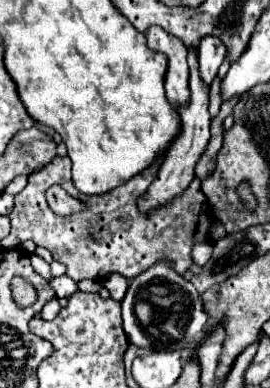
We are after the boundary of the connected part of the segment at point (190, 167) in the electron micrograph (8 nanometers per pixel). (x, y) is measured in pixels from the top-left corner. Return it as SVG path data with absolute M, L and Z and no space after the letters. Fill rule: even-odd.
M189 52L189 70L191 70L191 78L189 78L189 88L191 88L191 100L185 108L179 108L179 116L181 116L181 136L177 136L169 148L169 152L165 154L163 164L159 166L157 172L157 180L151 182L151 186L147 188L145 196L141 196L137 200L137 208L143 214L149 214L155 208L163 208L165 204L171 204L171 200L179 194L183 194L187 190L187 186L191 184L191 180L195 178L195 164L199 162L201 154L207 148L209 142L209 88L205 88L201 84L201 76L199 76L199 64L197 64L197 54Z

